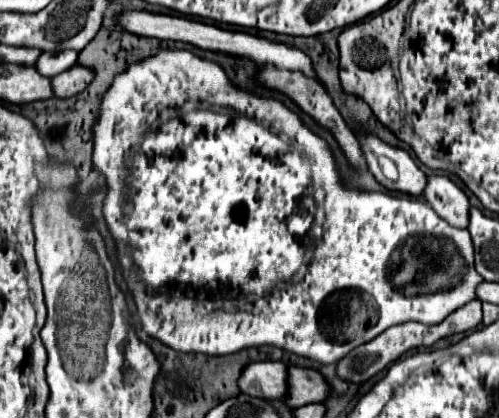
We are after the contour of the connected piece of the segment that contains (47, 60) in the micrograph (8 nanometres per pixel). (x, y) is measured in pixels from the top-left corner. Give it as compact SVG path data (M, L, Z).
M44 52L40 54L40 58L36 60L36 70L46 76L46 78L52 78L60 72L64 72L66 68L72 68L76 64L76 58L78 58L78 52Z

